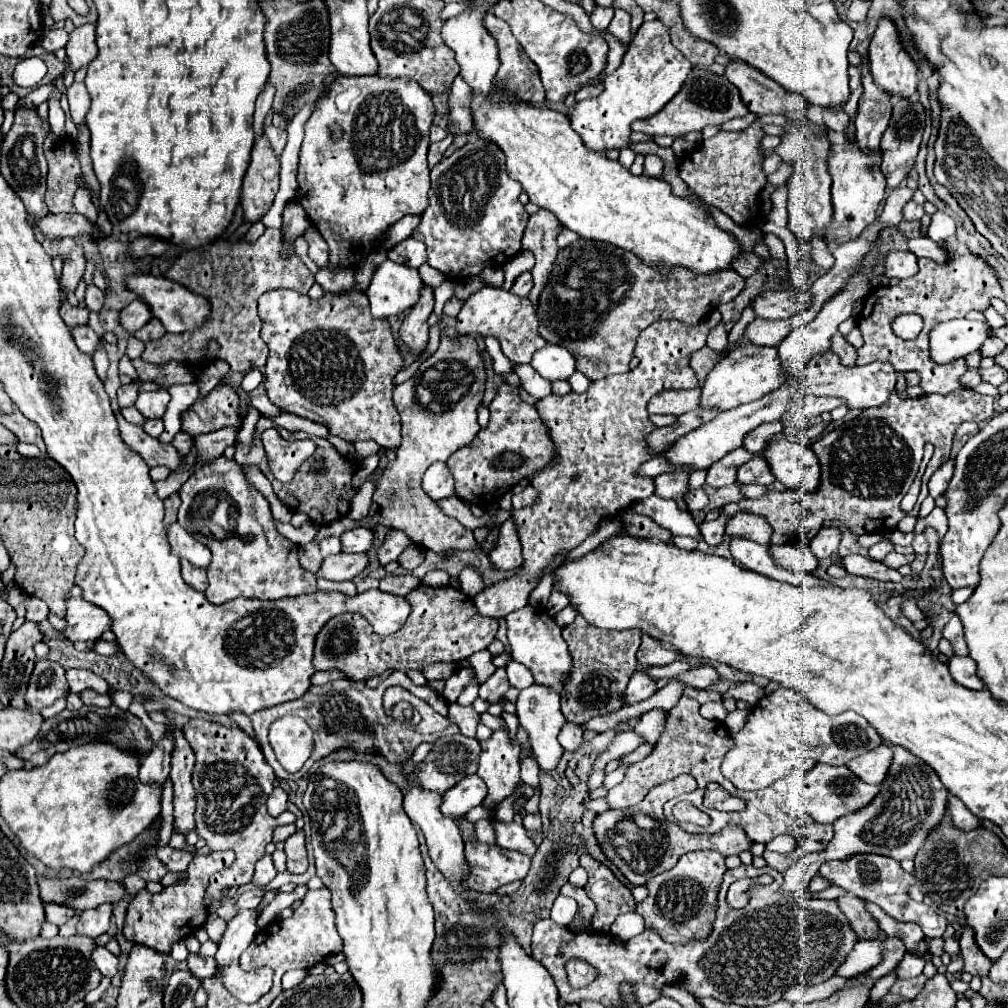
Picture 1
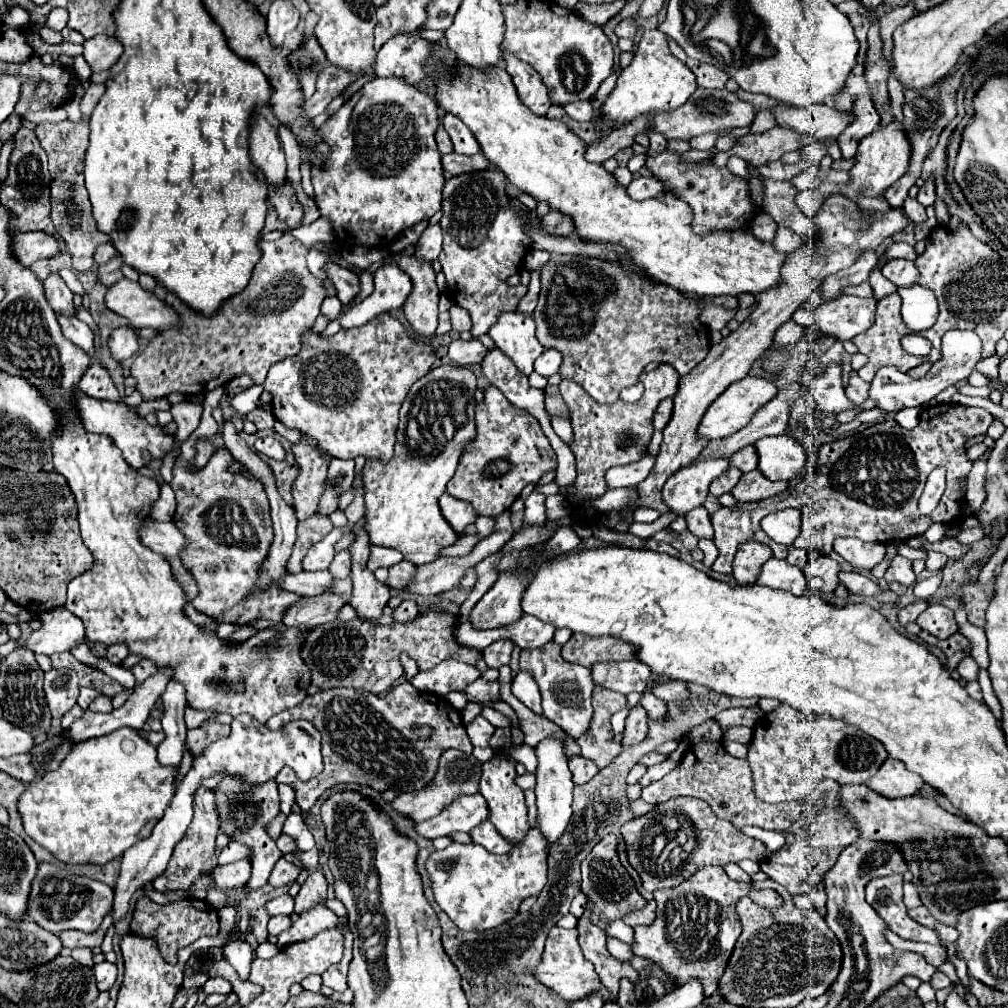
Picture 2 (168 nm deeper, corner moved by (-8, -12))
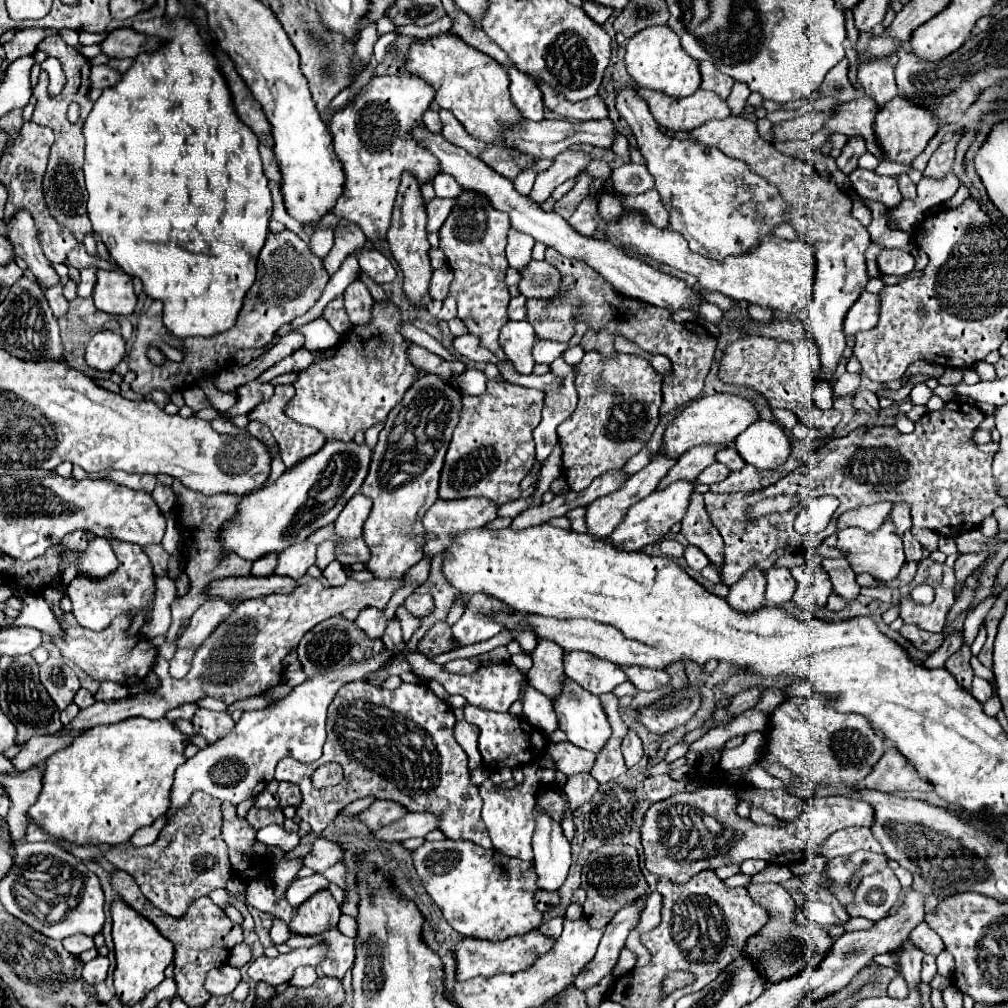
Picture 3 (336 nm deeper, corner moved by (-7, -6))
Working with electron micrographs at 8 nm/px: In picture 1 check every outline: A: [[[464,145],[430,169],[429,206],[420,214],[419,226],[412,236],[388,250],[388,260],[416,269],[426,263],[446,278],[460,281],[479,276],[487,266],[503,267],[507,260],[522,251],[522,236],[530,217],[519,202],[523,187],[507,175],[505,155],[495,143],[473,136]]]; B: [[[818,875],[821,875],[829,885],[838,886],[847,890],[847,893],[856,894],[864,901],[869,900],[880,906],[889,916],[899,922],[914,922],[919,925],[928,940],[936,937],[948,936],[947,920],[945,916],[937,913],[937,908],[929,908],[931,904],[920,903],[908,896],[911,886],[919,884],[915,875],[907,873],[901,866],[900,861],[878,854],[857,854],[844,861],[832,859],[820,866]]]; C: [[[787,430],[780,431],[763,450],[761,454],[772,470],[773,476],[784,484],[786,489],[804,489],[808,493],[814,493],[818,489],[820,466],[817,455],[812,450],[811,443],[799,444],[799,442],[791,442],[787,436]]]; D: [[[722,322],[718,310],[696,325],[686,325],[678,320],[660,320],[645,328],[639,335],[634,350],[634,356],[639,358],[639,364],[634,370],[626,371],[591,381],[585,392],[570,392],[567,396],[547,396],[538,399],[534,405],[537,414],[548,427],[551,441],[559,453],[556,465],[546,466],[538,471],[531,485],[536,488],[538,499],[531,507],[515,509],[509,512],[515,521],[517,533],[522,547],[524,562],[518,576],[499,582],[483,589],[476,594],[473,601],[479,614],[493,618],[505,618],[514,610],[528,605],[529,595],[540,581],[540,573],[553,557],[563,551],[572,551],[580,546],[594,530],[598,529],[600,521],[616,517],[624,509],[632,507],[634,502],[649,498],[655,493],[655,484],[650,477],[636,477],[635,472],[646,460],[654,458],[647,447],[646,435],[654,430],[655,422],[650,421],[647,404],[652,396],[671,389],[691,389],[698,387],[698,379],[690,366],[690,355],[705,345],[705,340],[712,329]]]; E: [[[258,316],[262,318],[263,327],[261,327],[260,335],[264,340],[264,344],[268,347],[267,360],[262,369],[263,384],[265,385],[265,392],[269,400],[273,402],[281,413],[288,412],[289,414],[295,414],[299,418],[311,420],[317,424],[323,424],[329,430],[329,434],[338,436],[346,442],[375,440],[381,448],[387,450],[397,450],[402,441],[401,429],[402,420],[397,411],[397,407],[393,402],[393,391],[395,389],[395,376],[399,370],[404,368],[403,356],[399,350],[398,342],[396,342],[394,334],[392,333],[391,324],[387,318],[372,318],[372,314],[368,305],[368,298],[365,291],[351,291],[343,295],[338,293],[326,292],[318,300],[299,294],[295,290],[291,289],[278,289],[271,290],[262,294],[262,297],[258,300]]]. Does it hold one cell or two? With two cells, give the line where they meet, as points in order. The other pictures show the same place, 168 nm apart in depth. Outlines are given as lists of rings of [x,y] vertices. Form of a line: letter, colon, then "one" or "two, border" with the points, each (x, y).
A: two, border (412, 236), (418, 238), (426, 248), (426, 263)
B: one
C: one
D: one
E: one

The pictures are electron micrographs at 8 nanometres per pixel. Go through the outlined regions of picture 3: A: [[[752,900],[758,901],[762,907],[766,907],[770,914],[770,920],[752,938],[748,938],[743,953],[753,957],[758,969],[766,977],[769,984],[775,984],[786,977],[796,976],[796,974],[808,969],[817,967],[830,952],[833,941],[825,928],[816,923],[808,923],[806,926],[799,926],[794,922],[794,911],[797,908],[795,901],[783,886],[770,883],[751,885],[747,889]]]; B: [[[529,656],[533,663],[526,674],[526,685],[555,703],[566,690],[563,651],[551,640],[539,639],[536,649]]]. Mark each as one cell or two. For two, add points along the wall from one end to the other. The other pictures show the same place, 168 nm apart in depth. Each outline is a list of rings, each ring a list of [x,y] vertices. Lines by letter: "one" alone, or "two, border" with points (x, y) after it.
A: one
B: one

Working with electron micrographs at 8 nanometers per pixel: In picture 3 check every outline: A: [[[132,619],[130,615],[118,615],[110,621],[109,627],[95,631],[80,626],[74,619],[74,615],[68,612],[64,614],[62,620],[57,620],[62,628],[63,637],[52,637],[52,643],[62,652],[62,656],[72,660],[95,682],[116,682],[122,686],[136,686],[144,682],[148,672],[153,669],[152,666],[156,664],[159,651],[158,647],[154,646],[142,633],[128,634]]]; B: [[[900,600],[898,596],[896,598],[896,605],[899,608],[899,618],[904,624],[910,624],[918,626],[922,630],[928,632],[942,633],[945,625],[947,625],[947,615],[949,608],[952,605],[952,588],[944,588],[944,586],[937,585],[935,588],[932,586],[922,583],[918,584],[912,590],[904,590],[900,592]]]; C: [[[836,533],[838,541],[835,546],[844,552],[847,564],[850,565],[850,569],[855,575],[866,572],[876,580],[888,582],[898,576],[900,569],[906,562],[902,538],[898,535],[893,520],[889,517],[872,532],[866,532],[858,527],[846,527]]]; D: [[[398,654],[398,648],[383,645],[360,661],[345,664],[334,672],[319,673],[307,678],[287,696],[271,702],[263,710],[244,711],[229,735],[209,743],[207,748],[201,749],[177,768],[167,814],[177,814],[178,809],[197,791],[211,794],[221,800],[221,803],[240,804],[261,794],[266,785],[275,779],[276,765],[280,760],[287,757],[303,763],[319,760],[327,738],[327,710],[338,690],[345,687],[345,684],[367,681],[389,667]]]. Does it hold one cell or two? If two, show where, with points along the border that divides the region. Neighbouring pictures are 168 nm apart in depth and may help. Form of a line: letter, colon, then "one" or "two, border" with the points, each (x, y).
A: one
B: two, border (935, 588), (933, 599), (927, 604), (914, 601), (908, 593), (909, 591)
C: one
D: one

